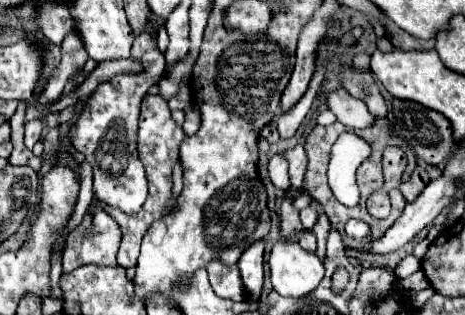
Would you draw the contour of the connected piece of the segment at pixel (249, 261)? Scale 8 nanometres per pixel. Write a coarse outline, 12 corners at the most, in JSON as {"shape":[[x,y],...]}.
{"shape":[[263,241],[247,247],[237,263],[243,291],[259,299],[263,289]]}

